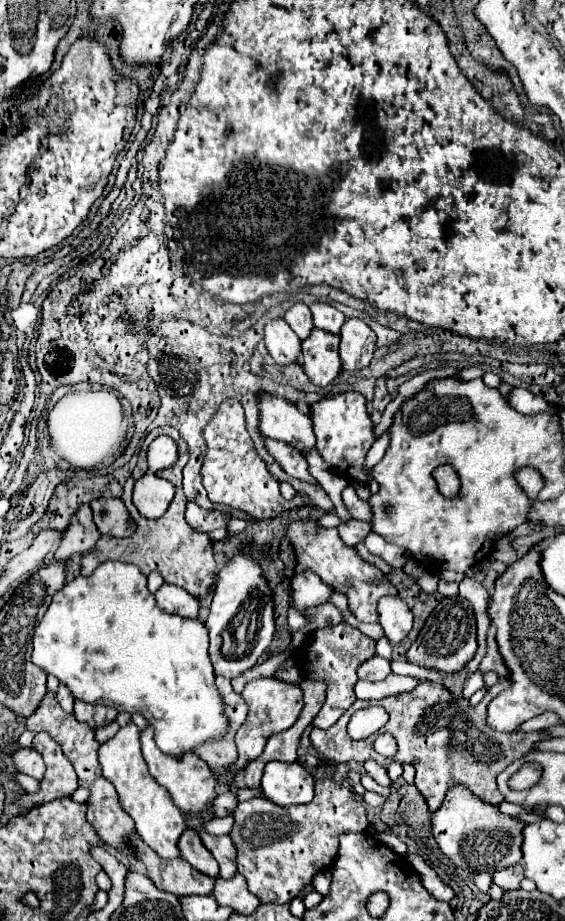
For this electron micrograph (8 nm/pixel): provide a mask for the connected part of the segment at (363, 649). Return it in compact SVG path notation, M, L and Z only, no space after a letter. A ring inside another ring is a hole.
M340 622L336 626L326 626L308 634L306 644L298 656L300 670L304 672L304 678L308 680L326 682L326 702L312 721L314 727L323 729L323 724L326 724L326 728L334 726L338 718L354 704L356 696L353 688L358 680L356 668L362 662L370 660L374 654L376 654L374 640L370 640L358 628L352 628L346 622ZM310 648L314 648L314 652L310 652Z

